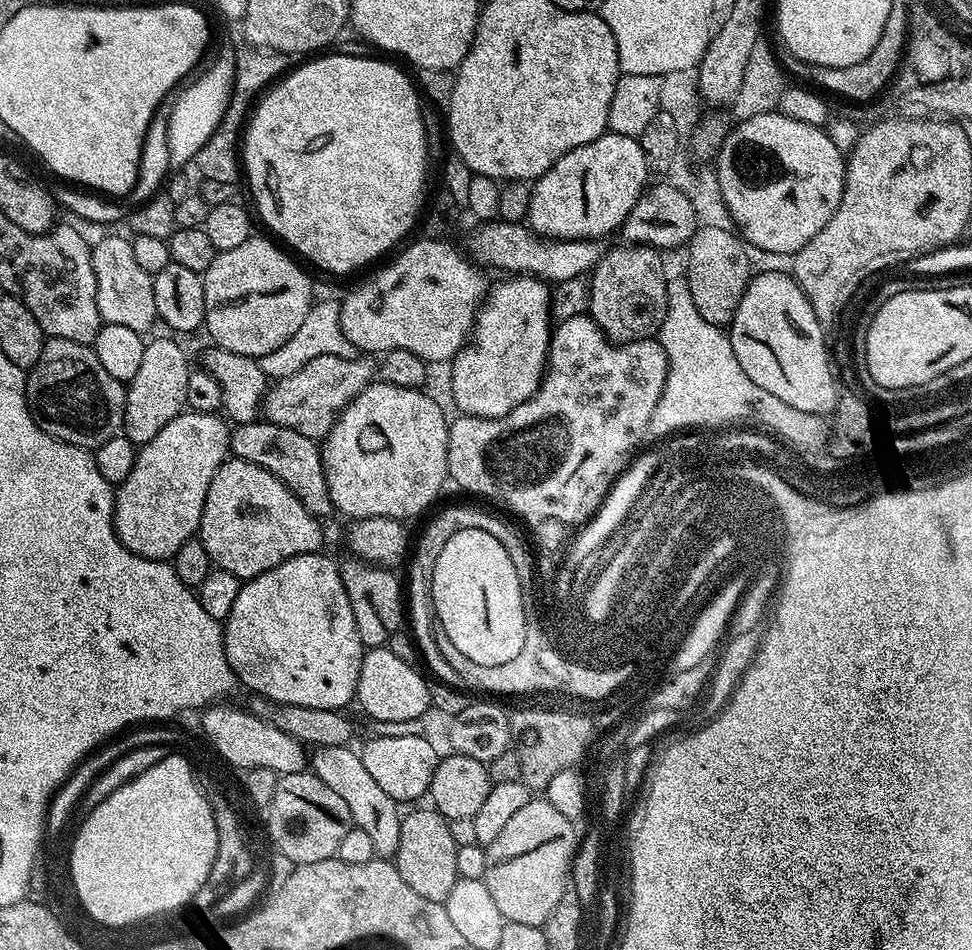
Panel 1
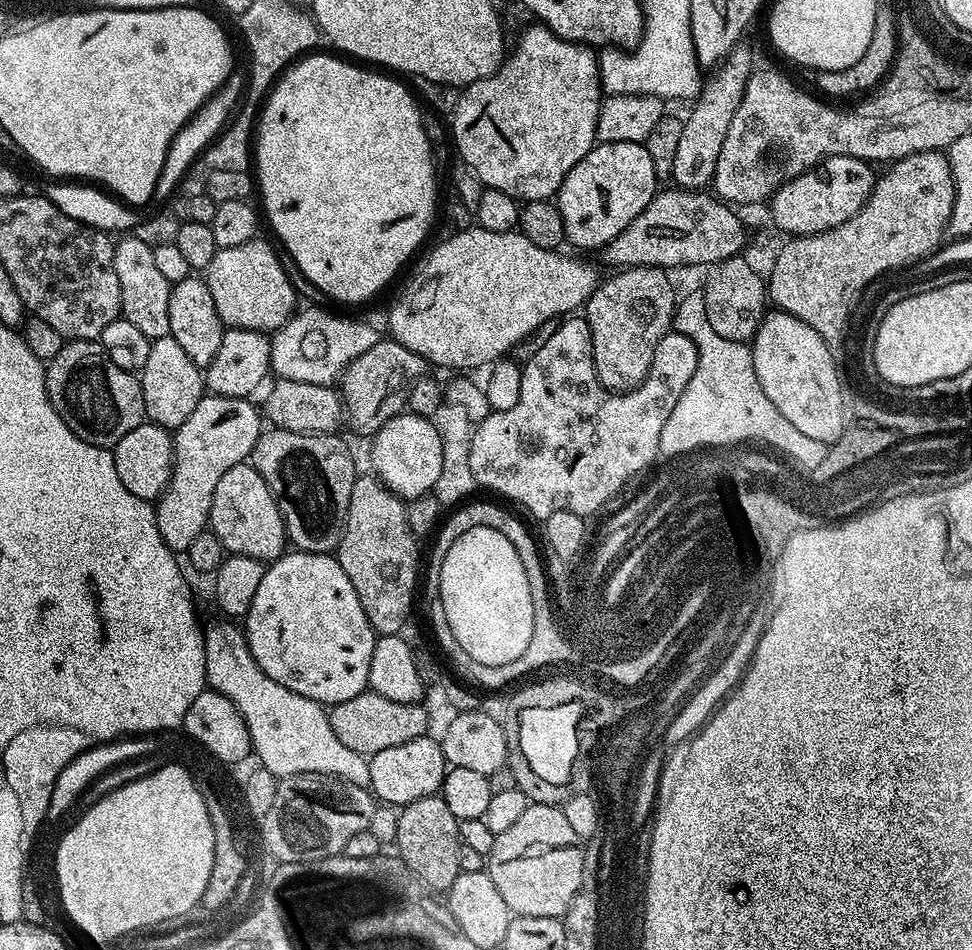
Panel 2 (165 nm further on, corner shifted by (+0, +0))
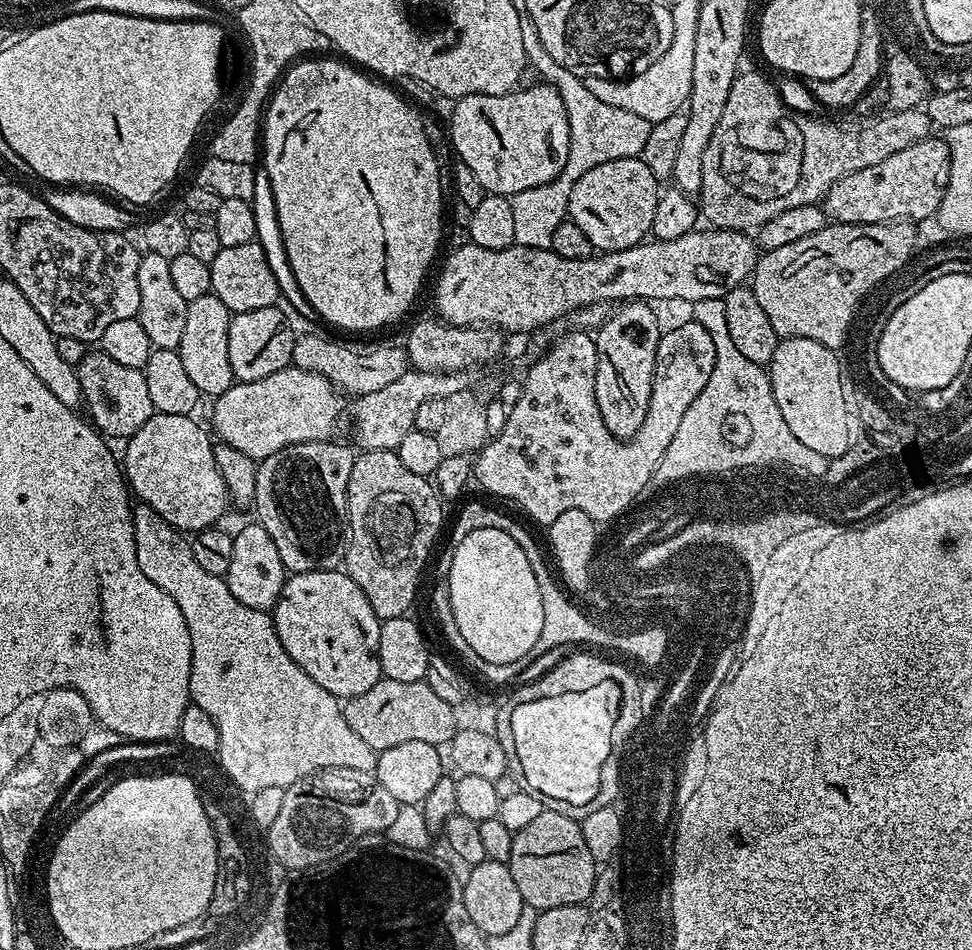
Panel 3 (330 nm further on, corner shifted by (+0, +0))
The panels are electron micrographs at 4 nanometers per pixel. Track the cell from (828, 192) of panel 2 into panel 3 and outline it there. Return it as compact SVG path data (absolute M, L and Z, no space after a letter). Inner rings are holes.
M947 139L919 140L890 158L882 158L866 170L846 174L824 196L822 207L829 221L837 224L887 224L921 222L935 217L950 178L950 150Z

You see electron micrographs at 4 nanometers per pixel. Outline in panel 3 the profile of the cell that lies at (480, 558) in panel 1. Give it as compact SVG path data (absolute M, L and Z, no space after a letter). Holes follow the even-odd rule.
M473 528L466 538L462 538L462 542L454 545L451 553L452 561L446 577L450 588L450 606L458 630L466 642L470 642L470 649L486 662L510 663L522 658L537 641L543 622L538 578L534 578L534 570L530 570L530 562L522 546L518 546L510 534L497 528Z

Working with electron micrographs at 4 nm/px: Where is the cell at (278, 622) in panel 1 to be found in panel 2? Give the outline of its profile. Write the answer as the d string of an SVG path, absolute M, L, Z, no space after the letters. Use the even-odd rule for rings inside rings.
M288 550L271 561L265 567L247 616L243 617L242 627L254 662L258 662L274 682L282 682L282 686L294 690L294 694L331 706L346 702L346 698L354 698L368 688L370 658L374 654L377 634L366 618L366 610L362 610L362 602L358 602L358 594L354 594L354 586L350 586L350 578L346 578L346 570L342 570L335 555Z

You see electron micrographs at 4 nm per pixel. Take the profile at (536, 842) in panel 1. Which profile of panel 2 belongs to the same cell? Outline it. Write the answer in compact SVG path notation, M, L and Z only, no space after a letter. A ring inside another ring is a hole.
M529 803L527 810L494 838L486 871L512 916L563 917L582 886L584 846L585 841L566 822L563 807Z

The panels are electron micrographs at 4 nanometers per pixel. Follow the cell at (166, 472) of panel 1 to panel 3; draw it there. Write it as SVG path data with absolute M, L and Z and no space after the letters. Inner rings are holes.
M289 366L278 370L278 374L270 374L270 378L262 378L258 382L233 382L226 394L215 397L213 404L216 405L212 408L210 428L219 443L229 444L234 450L242 450L242 454L259 462L291 444L328 440L344 412L344 404L339 395L341 396L341 393L336 385L329 382L325 376Z

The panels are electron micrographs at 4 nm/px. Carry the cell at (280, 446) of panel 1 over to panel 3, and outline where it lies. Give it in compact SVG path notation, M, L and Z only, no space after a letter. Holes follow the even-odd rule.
M328 440L298 442L256 466L255 519L274 538L289 573L339 569L348 549L348 483L354 452Z

